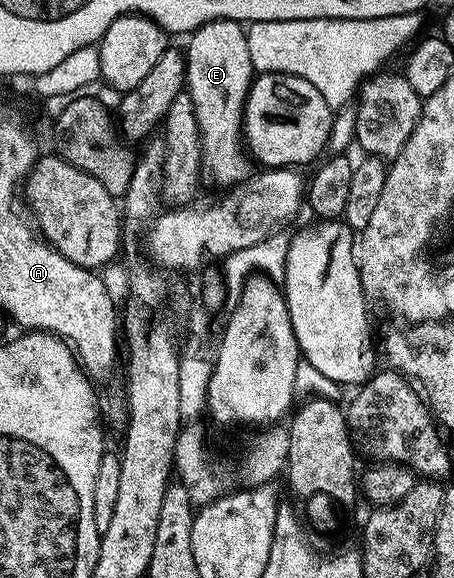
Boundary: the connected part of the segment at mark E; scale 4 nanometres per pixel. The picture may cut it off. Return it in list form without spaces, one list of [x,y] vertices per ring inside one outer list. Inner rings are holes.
[[[216,19],[204,23],[188,36],[189,48],[184,48],[185,85],[195,101],[195,117],[201,134],[203,171],[228,189],[245,182],[251,174],[250,156],[243,146],[245,102],[255,78],[251,52],[247,50],[246,28],[235,19]]]

